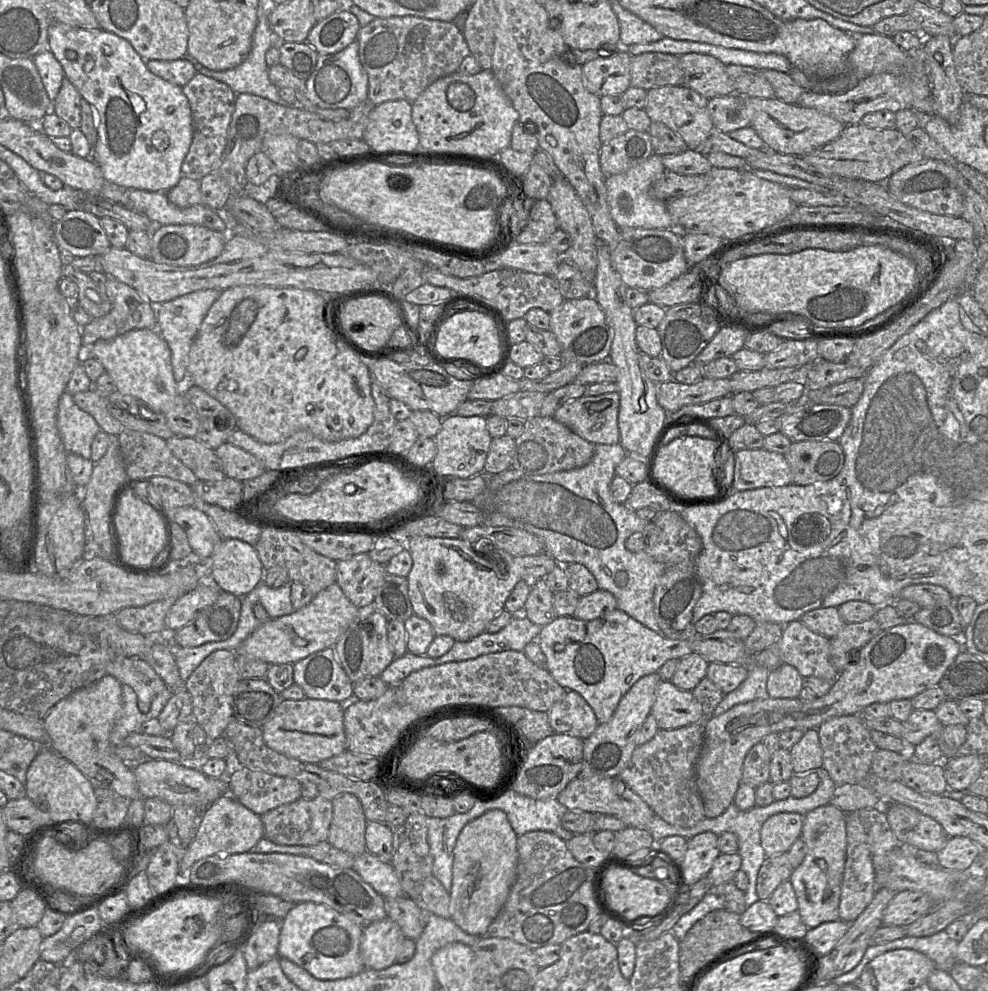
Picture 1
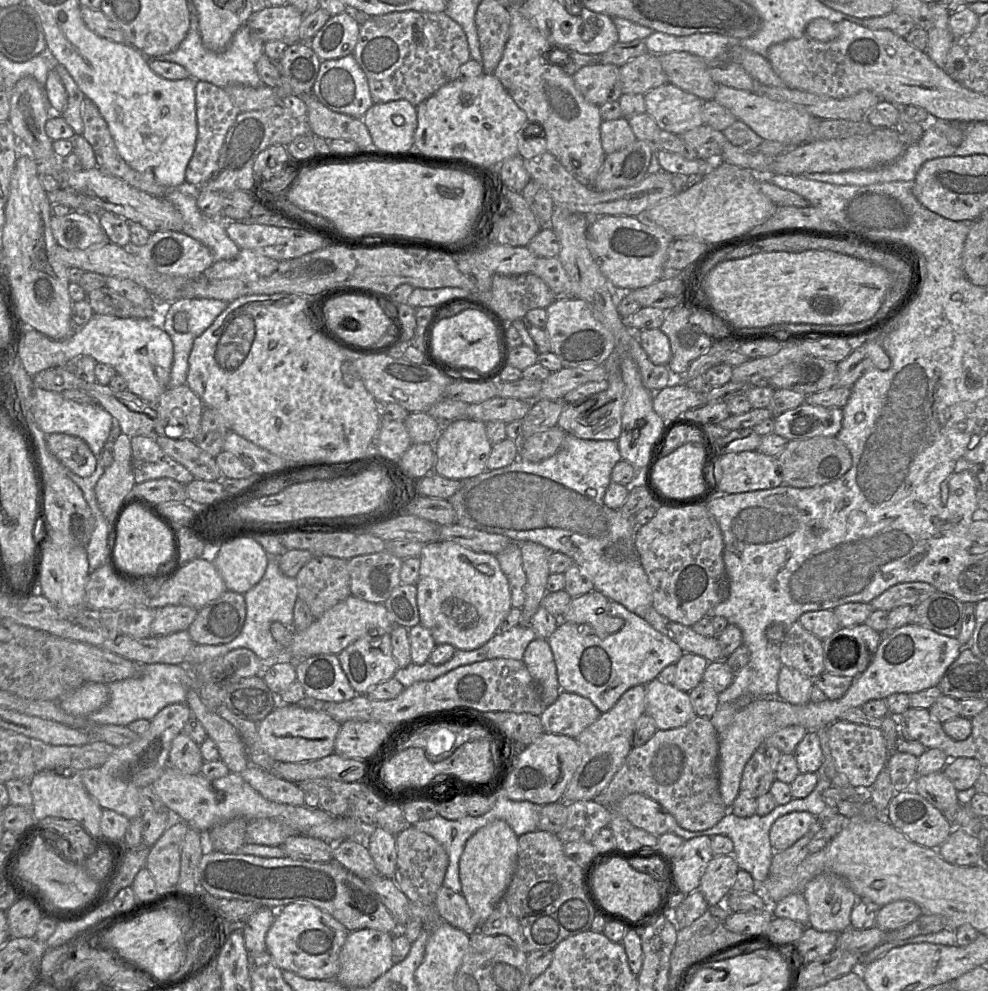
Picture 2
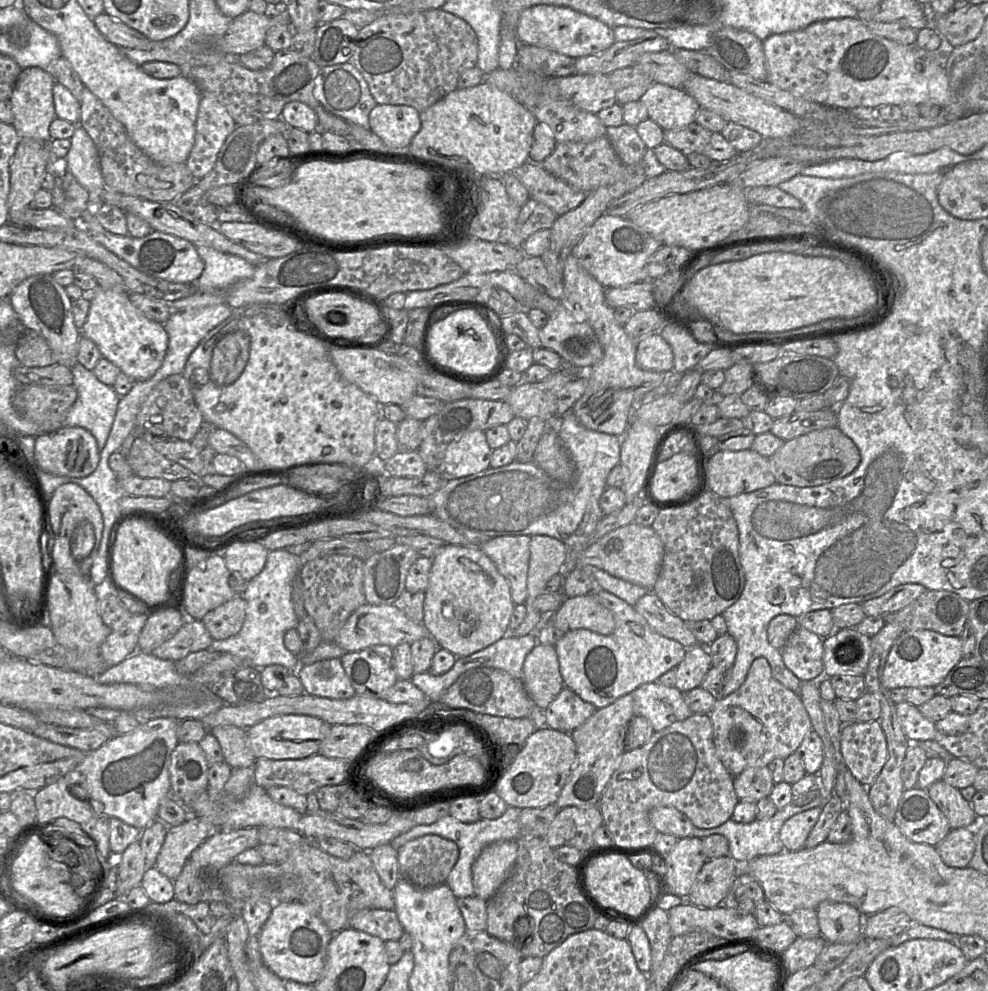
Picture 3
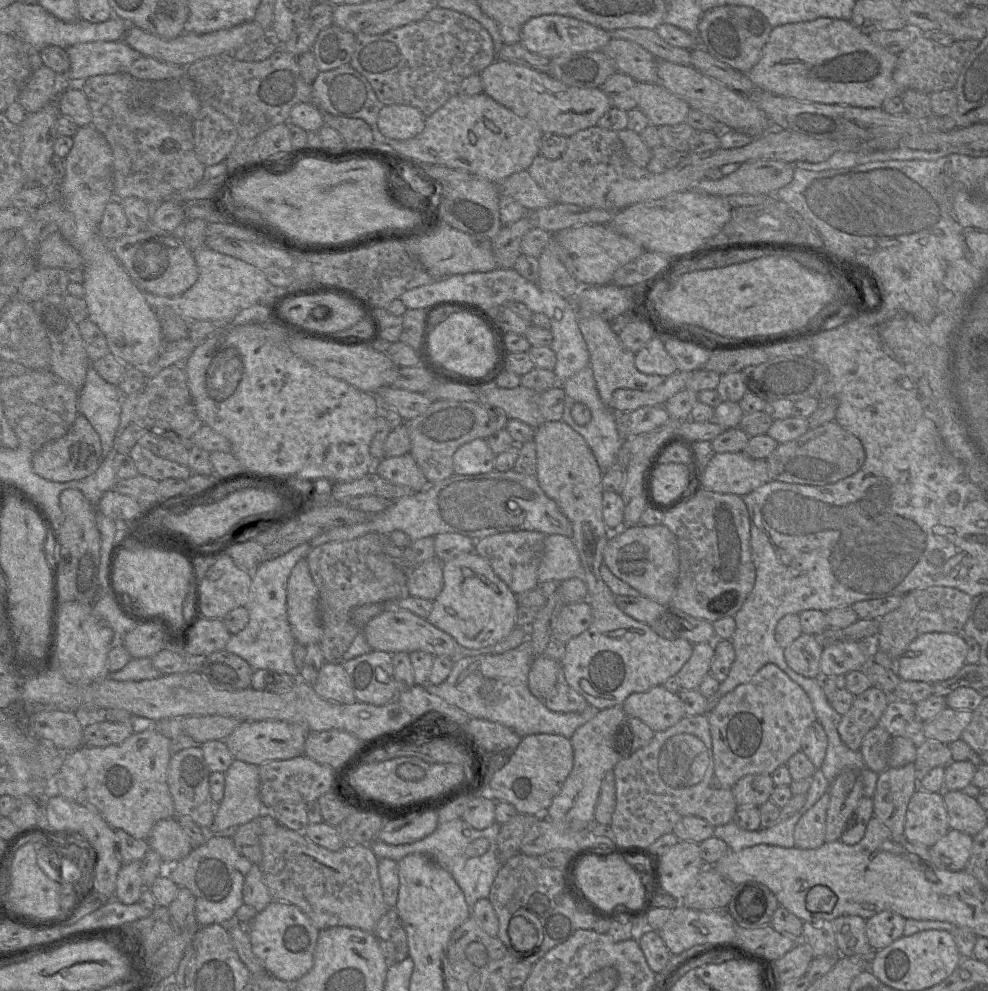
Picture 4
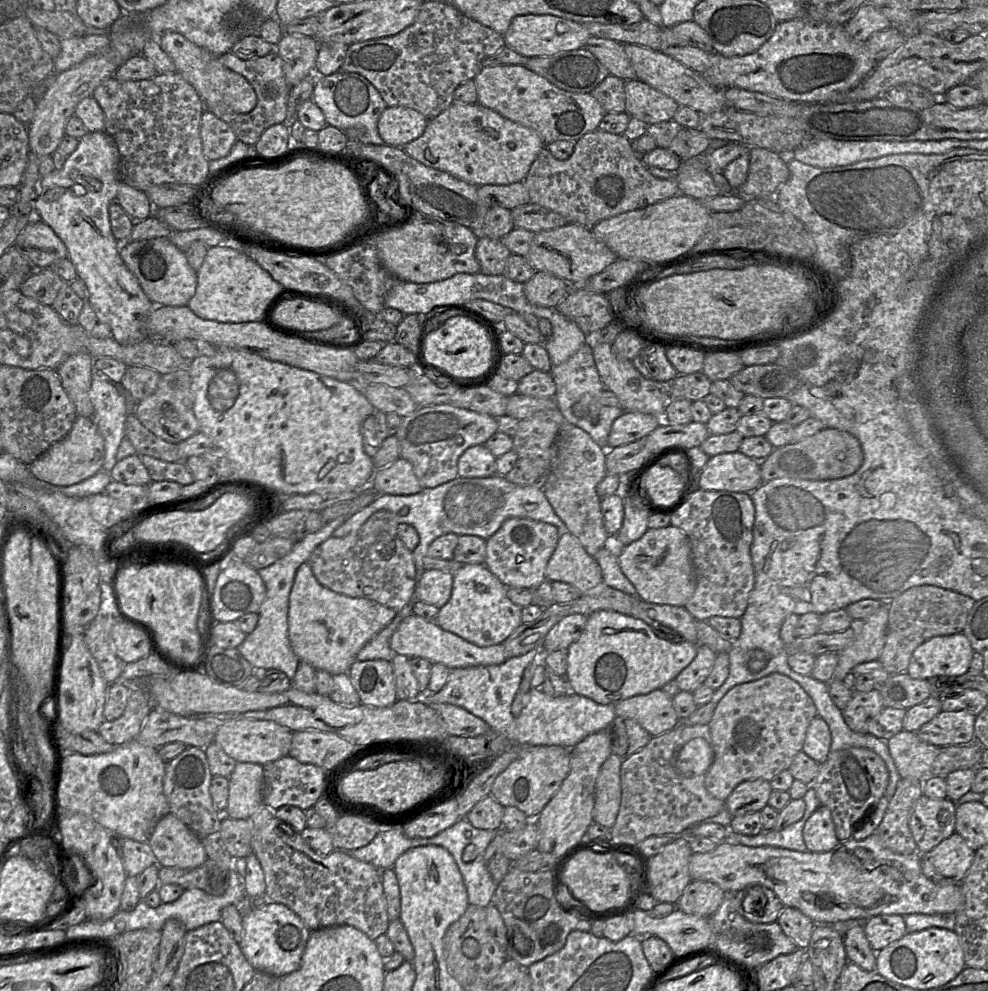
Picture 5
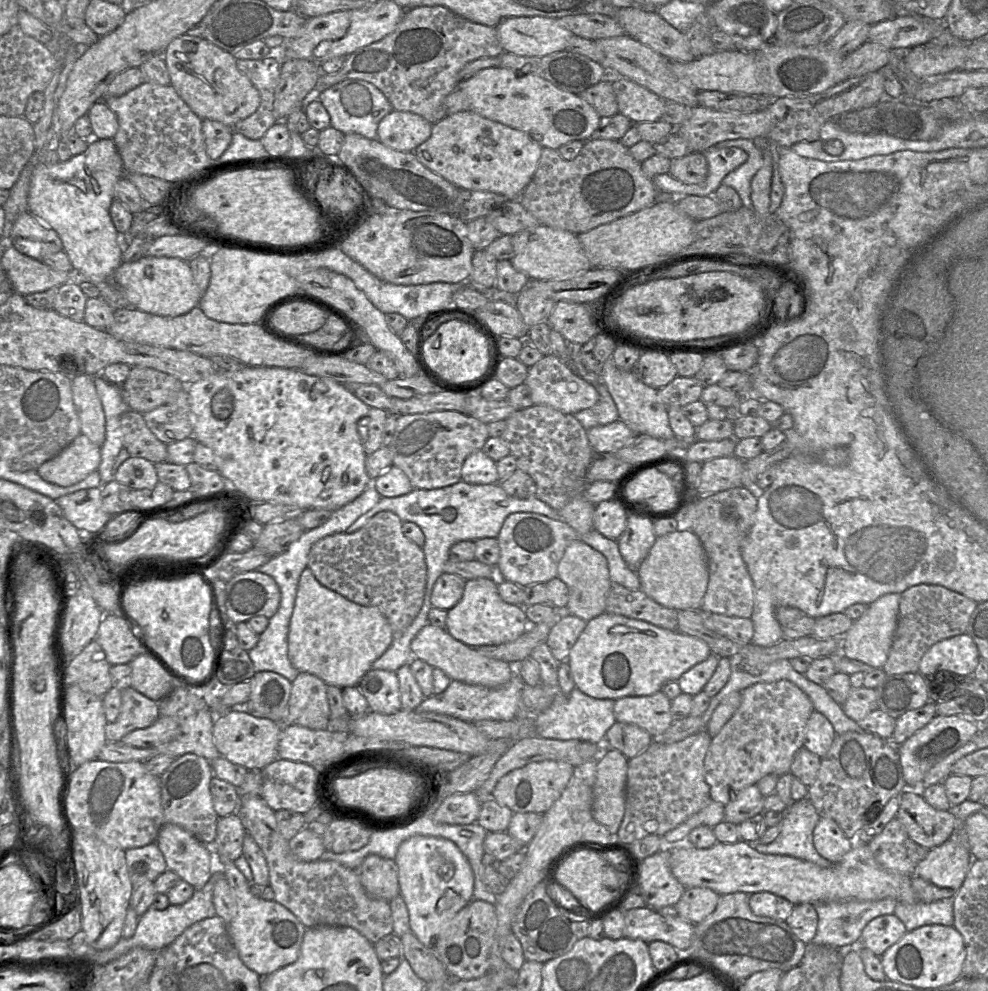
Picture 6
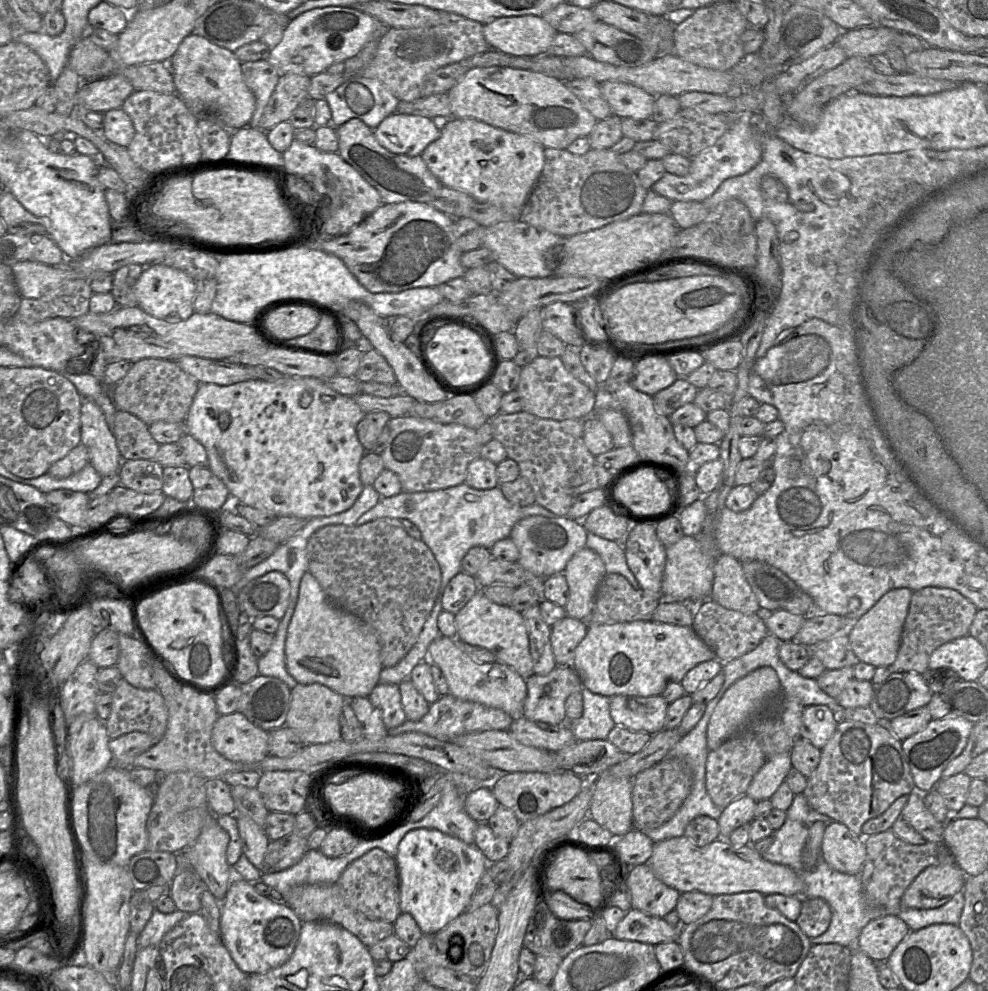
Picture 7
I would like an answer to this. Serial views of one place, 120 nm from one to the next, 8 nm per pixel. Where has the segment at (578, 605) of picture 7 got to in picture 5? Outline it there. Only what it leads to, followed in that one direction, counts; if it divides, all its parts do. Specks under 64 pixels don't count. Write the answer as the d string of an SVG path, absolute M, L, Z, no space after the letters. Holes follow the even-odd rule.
M561 531L545 575L546 580L551 582L561 581L572 585L581 595L604 585L599 563L568 531Z

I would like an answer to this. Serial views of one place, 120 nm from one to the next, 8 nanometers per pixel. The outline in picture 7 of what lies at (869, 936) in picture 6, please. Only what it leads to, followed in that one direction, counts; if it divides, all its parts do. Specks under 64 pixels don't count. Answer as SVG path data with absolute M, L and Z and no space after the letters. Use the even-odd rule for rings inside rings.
M897 915L871 920L861 931L857 949L877 963L885 963L898 944L911 932Z

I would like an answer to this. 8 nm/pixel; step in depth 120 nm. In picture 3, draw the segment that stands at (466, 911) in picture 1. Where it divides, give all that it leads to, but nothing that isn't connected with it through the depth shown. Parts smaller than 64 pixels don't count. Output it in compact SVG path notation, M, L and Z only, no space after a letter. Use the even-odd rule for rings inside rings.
M517 840L487 845L472 866L474 896L488 901L509 877L517 855Z

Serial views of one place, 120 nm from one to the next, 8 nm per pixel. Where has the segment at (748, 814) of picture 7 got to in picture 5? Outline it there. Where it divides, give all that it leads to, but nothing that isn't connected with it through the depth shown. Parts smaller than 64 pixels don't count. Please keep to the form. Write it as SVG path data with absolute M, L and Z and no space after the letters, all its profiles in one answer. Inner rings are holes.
M764 779L746 780L741 782L725 801L726 808L732 817L761 811L772 792L770 781Z

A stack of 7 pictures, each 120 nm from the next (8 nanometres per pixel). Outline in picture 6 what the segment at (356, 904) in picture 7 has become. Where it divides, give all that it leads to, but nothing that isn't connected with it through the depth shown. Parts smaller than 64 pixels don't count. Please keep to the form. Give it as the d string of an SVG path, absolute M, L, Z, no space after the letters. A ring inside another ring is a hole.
M370 854L355 871L370 897L390 902L400 894L395 860Z

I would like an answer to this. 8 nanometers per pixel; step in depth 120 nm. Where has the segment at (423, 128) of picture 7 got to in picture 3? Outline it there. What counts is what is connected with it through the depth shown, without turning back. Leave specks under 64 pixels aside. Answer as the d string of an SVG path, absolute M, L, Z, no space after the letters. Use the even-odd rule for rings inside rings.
M377 104L369 113L369 125L389 148L407 147L421 128L420 112L408 105Z

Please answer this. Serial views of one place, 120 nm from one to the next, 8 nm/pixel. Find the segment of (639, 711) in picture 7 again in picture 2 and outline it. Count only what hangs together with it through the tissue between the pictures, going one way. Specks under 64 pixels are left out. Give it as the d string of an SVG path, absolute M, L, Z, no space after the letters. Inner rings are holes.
M659 678L646 685L646 714L654 719L660 730L681 727L696 716L689 693L676 688L673 684L665 684Z

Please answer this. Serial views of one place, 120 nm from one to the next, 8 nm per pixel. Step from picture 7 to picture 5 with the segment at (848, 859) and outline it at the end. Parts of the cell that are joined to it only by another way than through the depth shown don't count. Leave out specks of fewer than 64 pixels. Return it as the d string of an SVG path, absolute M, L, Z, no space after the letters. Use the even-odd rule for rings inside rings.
M821 805L808 818L803 828L803 838L810 852L827 852L840 843L831 812L826 806Z

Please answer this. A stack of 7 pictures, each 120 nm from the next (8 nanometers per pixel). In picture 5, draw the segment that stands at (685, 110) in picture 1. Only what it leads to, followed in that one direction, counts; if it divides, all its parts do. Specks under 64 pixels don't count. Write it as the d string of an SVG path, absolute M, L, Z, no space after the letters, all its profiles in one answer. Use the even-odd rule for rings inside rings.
M638 79L624 83L625 112L647 124L673 119L679 104L671 97Z

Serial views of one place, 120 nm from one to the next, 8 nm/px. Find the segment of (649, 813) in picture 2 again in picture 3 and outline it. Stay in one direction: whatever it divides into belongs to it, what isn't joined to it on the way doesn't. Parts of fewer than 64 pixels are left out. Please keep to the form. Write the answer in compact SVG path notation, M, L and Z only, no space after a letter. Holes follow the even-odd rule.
M655 807L650 812L650 821L660 834L670 834L677 838L693 836L693 822L682 812L673 807Z

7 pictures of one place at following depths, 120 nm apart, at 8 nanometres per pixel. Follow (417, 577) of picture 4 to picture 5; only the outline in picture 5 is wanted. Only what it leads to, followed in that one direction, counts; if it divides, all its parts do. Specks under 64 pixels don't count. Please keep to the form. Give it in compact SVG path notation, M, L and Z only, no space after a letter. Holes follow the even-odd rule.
M426 570L416 584L416 600L440 609L450 599L453 588L453 574L440 570Z

